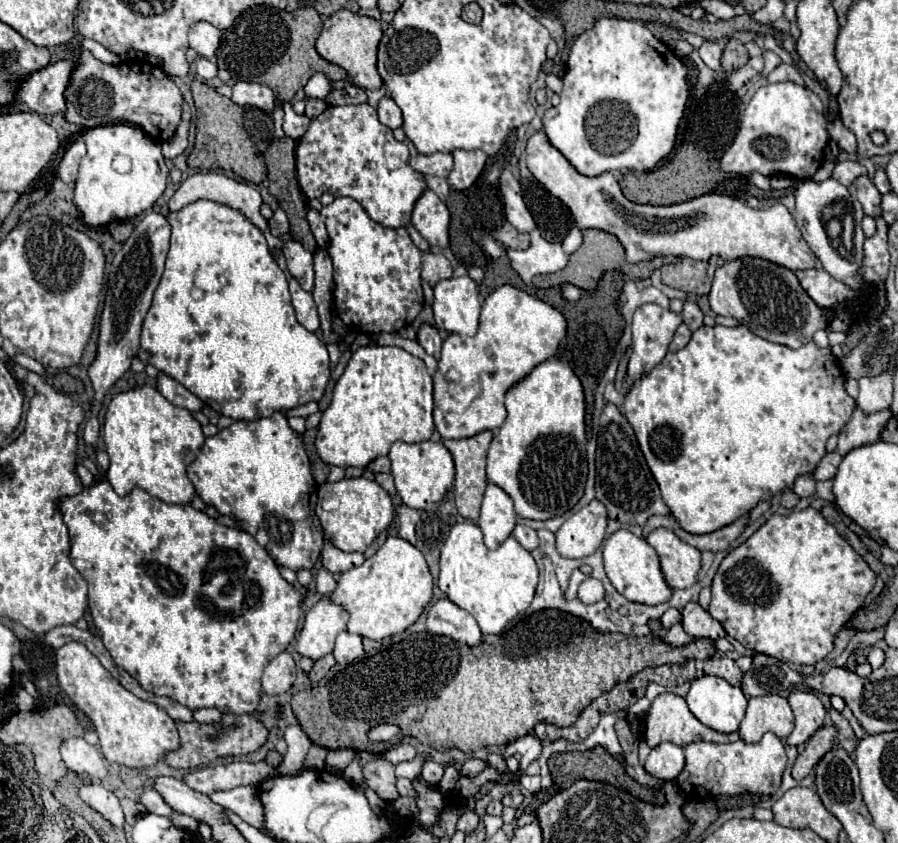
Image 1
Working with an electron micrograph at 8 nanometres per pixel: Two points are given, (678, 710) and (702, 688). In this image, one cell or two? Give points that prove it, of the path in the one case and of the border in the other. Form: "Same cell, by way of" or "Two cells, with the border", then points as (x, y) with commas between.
Two cells, with the border (685, 698), (690, 712), (702, 724), (708, 725), (708, 728), (713, 728), (718, 732), (726, 734), (738, 731)

